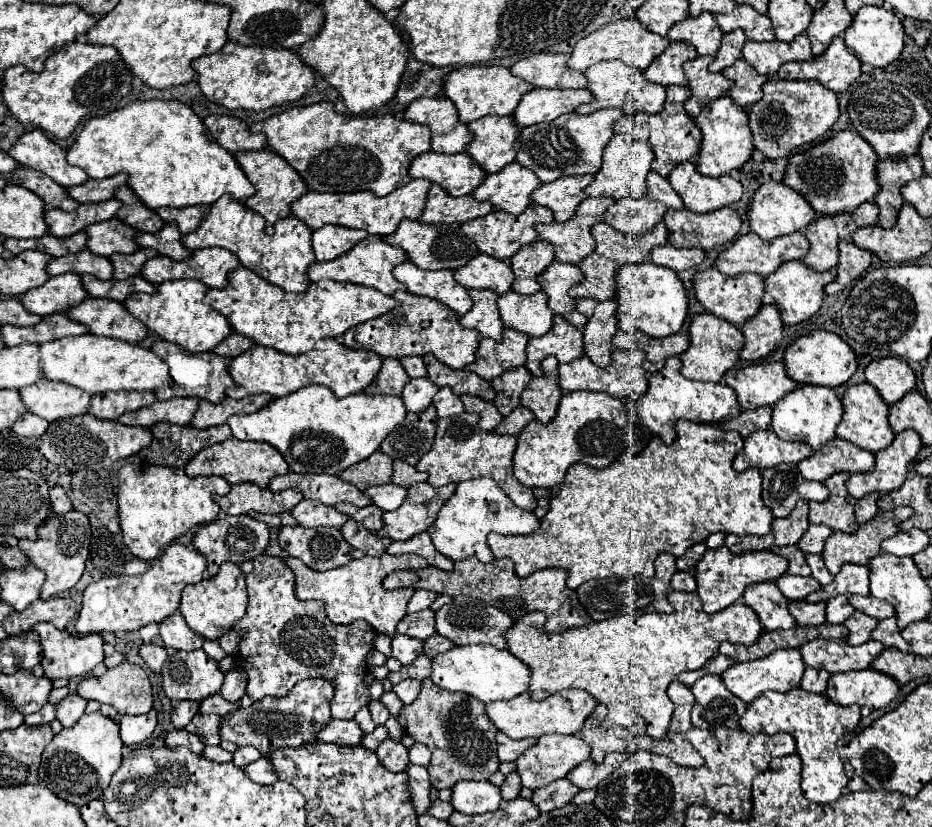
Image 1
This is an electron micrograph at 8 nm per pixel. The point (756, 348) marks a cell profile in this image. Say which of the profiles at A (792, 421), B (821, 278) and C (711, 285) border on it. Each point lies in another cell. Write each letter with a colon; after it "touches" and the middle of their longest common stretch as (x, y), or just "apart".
A: apart
B: touches (778, 310)
C: touches (753, 316)

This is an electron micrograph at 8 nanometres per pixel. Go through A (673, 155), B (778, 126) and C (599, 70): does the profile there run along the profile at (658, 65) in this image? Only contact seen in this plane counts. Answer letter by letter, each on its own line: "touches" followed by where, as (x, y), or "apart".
A: touches (677, 85)
B: apart
C: touches (653, 81)

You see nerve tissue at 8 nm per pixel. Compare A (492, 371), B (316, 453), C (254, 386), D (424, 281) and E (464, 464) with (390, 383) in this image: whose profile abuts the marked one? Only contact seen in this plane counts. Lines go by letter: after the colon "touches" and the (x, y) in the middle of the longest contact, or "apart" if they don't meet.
A: apart
B: touches (382, 394)
C: touches (376, 375)
D: apart
E: apart

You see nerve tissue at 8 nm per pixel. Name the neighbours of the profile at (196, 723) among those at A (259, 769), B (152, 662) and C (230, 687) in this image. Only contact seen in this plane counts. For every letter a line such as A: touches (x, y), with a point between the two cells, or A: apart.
A: apart
B: apart
C: apart

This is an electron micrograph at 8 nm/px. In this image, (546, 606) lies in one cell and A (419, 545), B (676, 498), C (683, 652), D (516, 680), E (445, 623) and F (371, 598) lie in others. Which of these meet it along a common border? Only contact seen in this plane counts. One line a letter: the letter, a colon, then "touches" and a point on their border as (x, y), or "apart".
A: touches (442, 569)
B: touches (537, 570)
C: touches (545, 622)
D: apart
E: touches (487, 603)
F: touches (395, 571)

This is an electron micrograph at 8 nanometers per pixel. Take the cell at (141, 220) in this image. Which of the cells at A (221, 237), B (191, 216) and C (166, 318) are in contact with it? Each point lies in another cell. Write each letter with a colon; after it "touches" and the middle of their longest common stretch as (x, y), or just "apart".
A: apart
B: touches (159, 216)
C: apart

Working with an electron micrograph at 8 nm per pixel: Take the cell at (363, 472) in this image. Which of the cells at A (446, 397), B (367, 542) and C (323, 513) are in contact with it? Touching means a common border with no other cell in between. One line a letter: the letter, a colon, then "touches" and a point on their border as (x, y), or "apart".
A: apart
B: apart
C: apart

